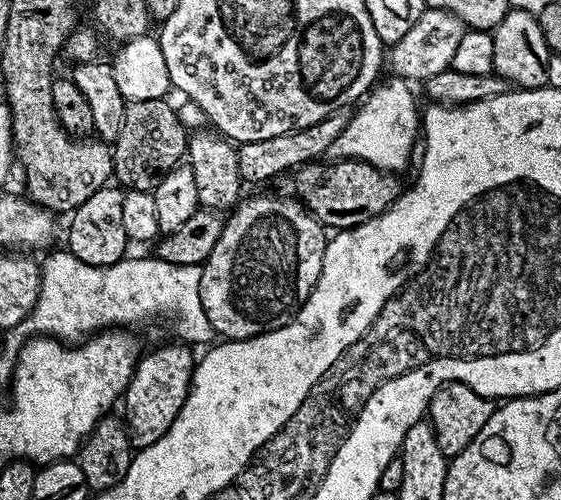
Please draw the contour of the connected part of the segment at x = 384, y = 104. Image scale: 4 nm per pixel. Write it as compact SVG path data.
M395 75L391 79L383 85L378 84L356 108L349 125L329 147L327 153L332 160L365 161L392 173L400 173L406 167L415 137L419 135L421 115L419 109L417 113L412 86L405 78Z

